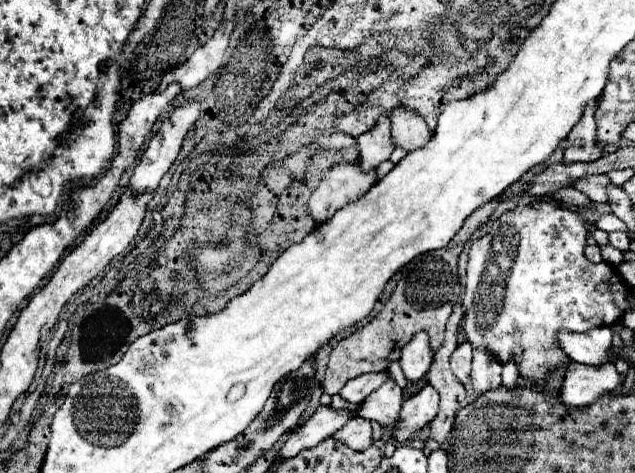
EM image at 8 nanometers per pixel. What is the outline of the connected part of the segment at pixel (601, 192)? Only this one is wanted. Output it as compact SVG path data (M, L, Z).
M587 176L585 180L575 180L571 186L589 196L591 202L607 202L607 192L605 186L609 184L607 176Z

